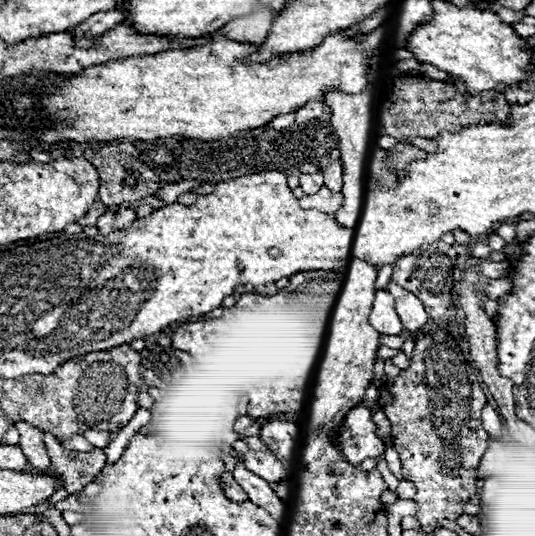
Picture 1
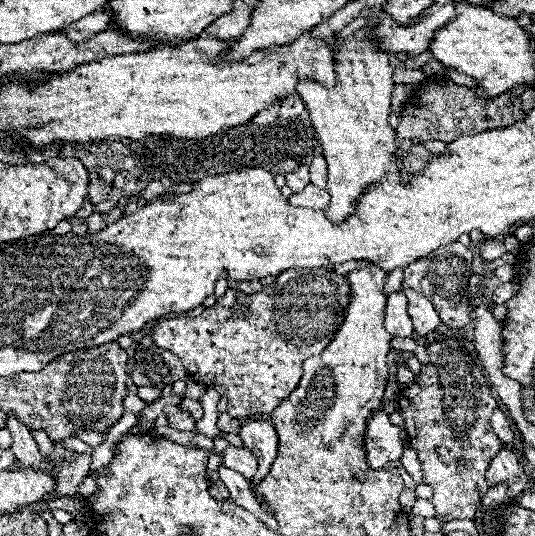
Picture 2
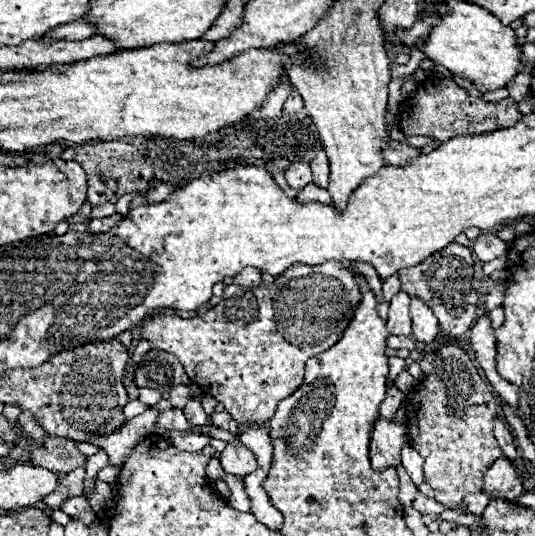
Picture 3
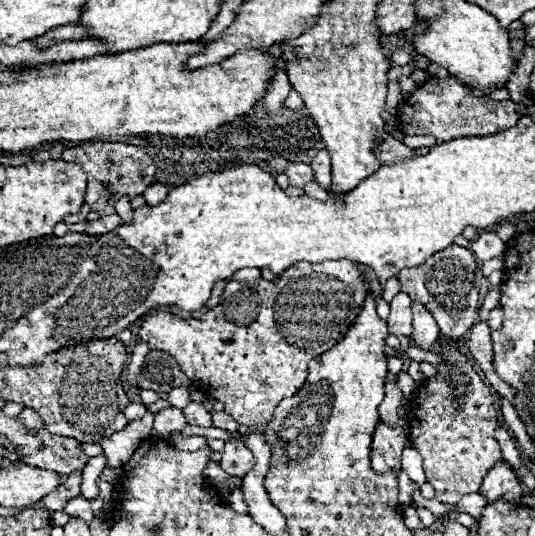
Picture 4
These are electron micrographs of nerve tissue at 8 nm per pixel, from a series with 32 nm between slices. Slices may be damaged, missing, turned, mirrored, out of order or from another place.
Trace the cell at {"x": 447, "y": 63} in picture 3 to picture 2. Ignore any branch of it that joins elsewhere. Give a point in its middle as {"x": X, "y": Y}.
{"x": 480, "y": 44}

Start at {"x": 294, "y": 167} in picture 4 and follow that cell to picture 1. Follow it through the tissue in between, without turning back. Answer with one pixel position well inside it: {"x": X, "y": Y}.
{"x": 311, "y": 184}

